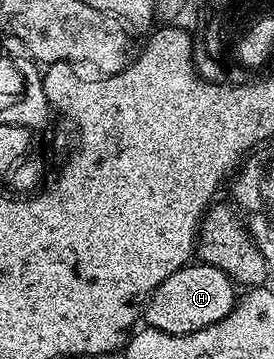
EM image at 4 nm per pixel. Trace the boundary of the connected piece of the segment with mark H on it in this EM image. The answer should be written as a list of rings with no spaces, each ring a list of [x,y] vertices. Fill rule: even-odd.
[[[190,262],[175,270],[171,278],[163,278],[143,305],[143,320],[148,327],[172,336],[186,336],[195,330],[203,330],[231,314],[239,299],[233,279],[223,270],[210,264]]]

